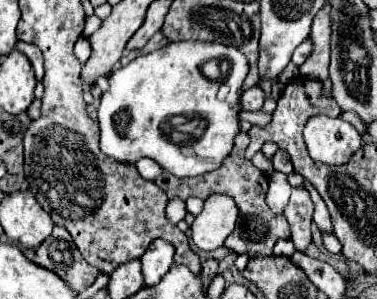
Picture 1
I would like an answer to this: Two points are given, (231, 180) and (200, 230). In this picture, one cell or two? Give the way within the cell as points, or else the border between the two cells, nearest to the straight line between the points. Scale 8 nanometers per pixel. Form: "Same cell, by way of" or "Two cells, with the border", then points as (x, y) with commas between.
Two cells, with the border (204, 201), (209, 195), (225, 194), (232, 197), (239, 208), (235, 230), (225, 239), (224, 246)

